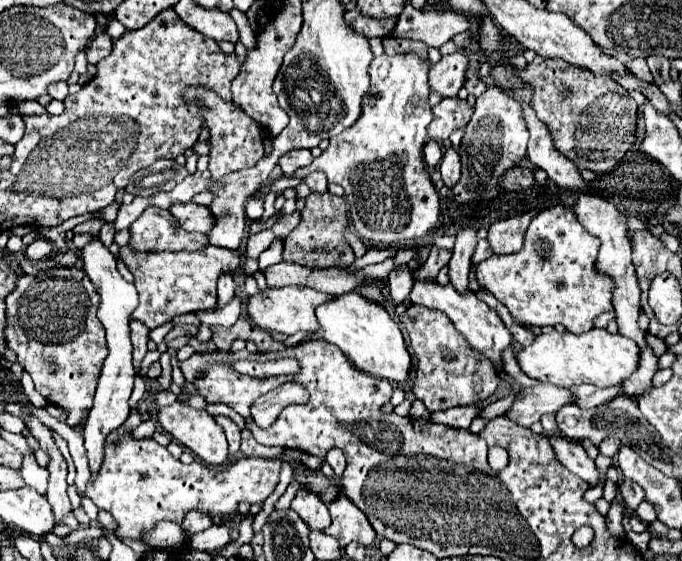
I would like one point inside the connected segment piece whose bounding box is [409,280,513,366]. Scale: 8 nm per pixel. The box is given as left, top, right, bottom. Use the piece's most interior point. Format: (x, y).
(483, 329)

